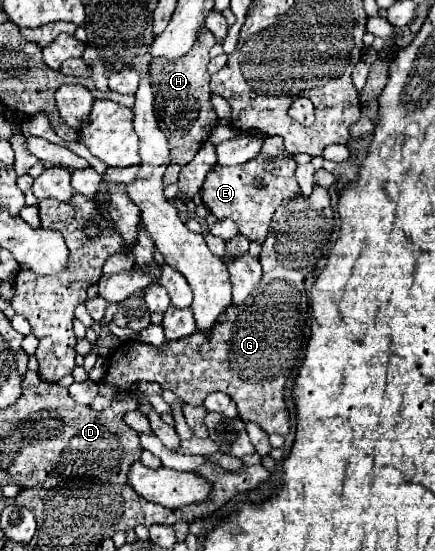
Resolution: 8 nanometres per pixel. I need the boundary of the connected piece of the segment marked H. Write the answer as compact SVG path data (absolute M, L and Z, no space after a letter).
M200 29L196 45L180 57L180 61L164 61L164 65L152 65L152 85L154 85L154 113L158 117L158 127L170 145L170 165L164 173L164 185L178 181L180 167L192 161L198 149L208 141L210 133L218 125L218 115L210 105L210 73L206 69L210 57L208 51L214 47L216 39L208 29Z

